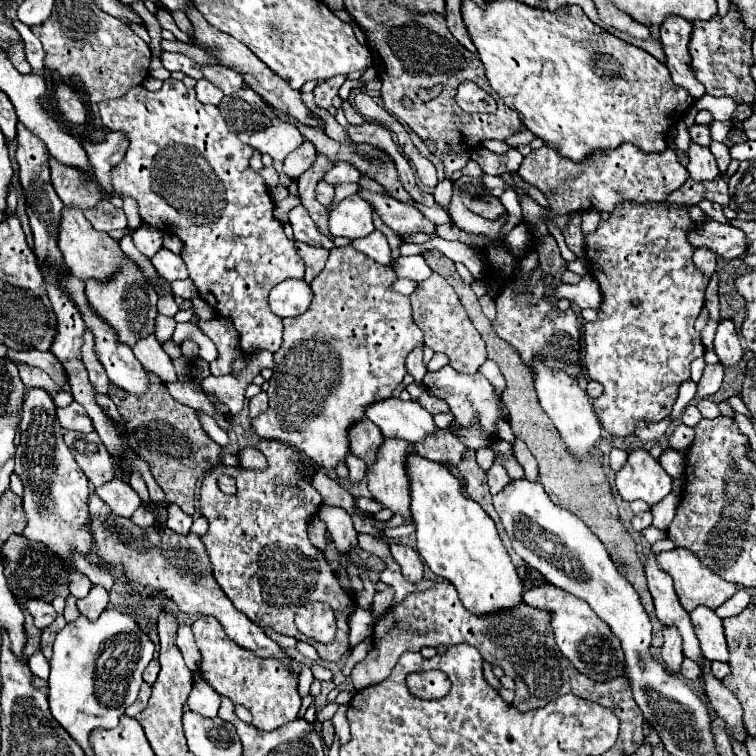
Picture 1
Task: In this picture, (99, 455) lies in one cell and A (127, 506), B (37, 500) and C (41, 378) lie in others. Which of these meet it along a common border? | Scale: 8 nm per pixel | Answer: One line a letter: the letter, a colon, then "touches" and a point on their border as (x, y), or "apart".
A: touches (104, 483)
B: touches (75, 460)
C: apart

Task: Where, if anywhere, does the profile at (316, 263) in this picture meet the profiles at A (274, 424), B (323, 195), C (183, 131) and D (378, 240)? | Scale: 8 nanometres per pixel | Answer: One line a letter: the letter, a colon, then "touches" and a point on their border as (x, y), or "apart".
A: touches (322, 269)
B: apart
C: touches (300, 258)
D: apart

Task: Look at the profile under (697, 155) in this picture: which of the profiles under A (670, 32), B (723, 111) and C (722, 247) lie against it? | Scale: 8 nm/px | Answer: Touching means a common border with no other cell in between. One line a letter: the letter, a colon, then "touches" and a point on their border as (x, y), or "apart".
A: apart
B: apart
C: apart

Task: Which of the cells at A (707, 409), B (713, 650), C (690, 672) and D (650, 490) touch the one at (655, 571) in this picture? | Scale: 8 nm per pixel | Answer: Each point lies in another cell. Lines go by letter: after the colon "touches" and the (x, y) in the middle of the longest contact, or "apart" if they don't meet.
A: apart
B: touches (695, 636)
C: touches (692, 659)
D: apart

